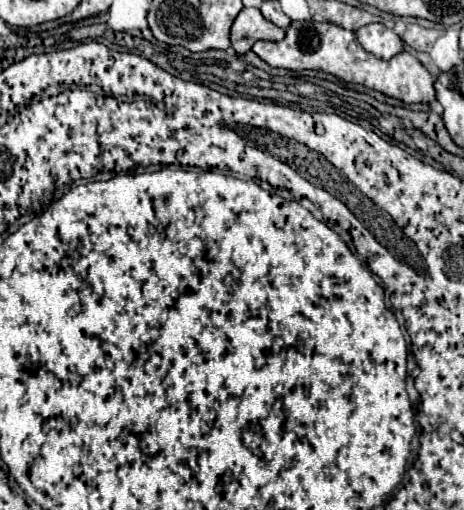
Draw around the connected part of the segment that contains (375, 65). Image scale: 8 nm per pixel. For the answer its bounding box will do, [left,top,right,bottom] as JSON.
[252,20,436,104]

